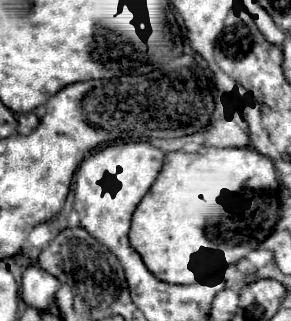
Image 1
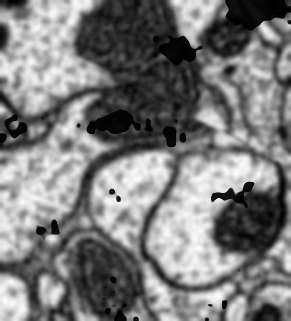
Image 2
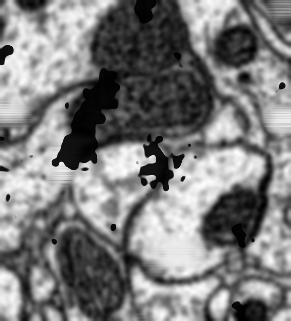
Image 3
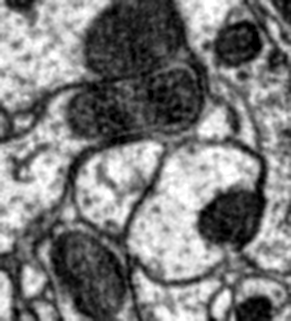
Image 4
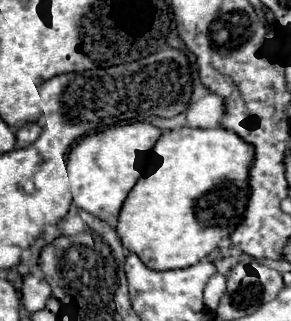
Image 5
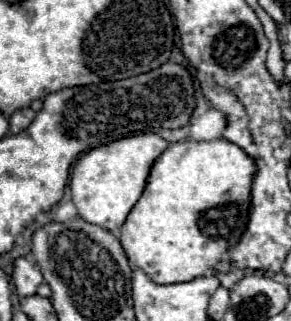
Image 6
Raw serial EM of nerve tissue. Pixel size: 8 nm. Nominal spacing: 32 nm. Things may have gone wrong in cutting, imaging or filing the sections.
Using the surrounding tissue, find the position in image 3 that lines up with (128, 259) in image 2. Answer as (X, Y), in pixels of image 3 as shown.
(114, 255)

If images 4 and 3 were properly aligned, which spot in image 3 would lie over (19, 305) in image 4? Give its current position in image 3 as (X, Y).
(27, 306)

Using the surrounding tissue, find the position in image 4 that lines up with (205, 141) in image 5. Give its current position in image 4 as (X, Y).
(211, 154)

